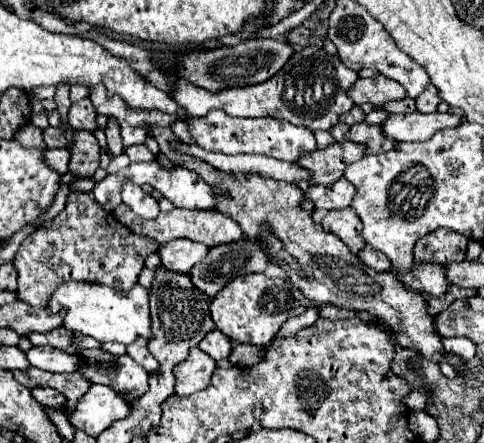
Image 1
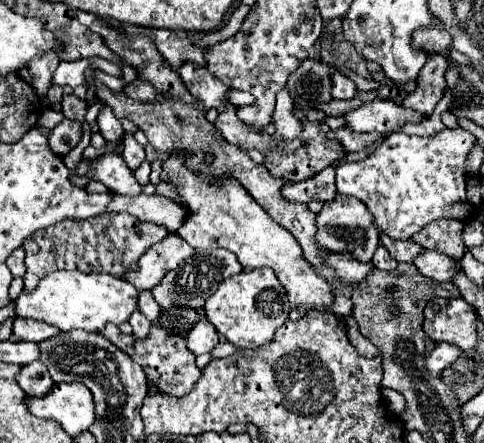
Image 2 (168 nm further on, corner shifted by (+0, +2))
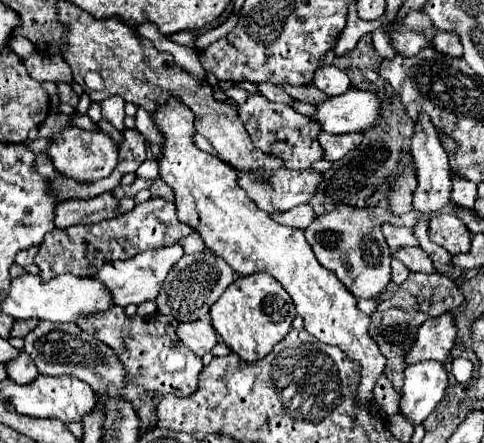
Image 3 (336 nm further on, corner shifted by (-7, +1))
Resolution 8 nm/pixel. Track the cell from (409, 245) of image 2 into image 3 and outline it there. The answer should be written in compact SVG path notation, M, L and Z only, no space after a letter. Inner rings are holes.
M383 223L383 233L385 233L385 239L387 239L391 249L415 247L417 245L413 231L407 229L407 227L395 227L395 225L389 225L389 223Z

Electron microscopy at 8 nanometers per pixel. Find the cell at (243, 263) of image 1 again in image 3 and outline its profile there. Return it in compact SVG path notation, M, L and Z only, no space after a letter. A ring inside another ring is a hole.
M193 253L183 255L175 267L169 271L163 287L157 295L159 311L175 317L177 321L195 321L209 315L211 305L221 297L221 293L235 281L235 271L217 255L211 253Z

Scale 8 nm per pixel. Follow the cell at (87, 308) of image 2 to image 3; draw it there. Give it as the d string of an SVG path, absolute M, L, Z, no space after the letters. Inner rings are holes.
M23 273L11 279L11 287L3 297L3 313L13 319L47 319L53 323L75 323L79 315L93 315L113 307L107 287L89 277L75 277L71 273L43 281L39 275Z

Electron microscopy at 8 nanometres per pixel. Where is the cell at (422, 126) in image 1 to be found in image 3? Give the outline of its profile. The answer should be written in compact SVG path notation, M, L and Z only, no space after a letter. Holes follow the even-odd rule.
M353 89L343 95L327 97L315 105L313 119L323 131L343 135L373 127L379 119L379 99L371 91Z

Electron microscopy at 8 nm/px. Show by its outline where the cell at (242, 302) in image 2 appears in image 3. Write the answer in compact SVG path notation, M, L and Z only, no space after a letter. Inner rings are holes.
M253 273L233 281L211 307L211 323L225 345L245 363L253 363L271 353L271 349L289 333L295 319L295 305L289 293L269 273Z

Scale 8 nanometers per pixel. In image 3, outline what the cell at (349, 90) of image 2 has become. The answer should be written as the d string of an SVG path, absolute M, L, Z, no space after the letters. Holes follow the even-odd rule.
M335 65L319 69L311 83L317 89L321 89L325 95L341 95L341 93L345 93L351 87L349 77L343 71L339 71Z

